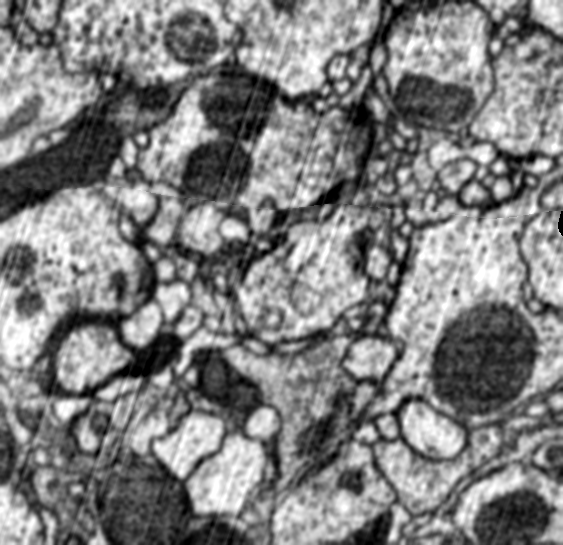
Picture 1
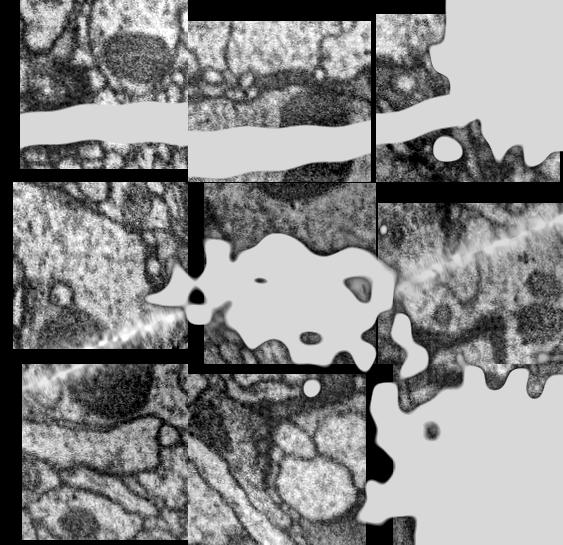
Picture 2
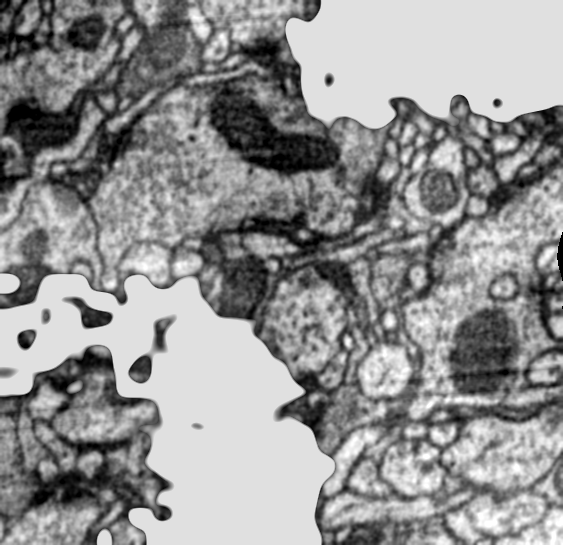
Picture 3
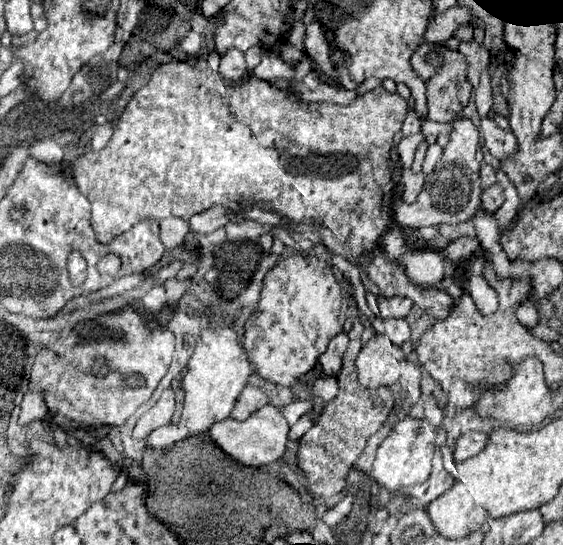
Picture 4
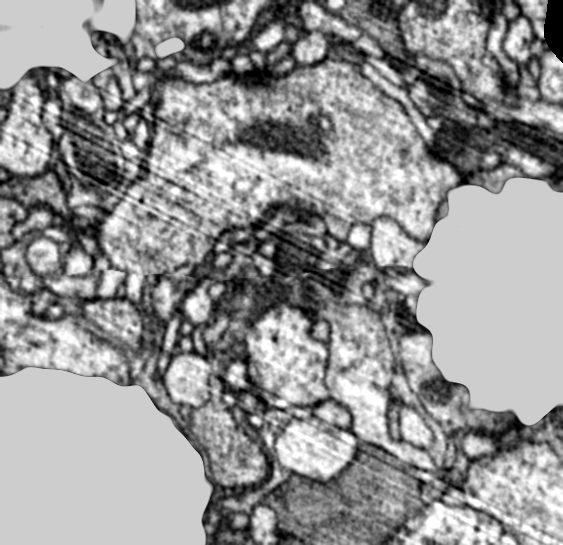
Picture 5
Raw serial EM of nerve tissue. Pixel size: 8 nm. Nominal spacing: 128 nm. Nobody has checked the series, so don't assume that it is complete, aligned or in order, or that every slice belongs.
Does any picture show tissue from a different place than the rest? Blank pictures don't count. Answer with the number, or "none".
none

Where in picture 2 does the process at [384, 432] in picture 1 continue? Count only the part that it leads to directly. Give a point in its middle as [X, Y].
[168, 436]

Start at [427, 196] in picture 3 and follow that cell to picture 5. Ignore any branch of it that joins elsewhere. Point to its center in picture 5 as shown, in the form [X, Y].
[90, 148]

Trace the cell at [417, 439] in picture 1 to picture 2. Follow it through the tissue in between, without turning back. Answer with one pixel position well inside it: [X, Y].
[130, 448]

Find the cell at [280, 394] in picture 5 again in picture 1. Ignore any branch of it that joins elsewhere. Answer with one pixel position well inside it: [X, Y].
[311, 278]

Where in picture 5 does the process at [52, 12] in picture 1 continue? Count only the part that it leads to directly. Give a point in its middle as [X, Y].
[517, 45]

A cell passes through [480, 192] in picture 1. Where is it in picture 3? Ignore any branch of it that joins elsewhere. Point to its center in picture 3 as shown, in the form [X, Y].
[483, 181]

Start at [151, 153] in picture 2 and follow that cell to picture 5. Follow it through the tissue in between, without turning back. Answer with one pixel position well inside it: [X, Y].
[187, 0]

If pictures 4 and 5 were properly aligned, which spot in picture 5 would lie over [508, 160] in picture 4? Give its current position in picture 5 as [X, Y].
[43, 145]

